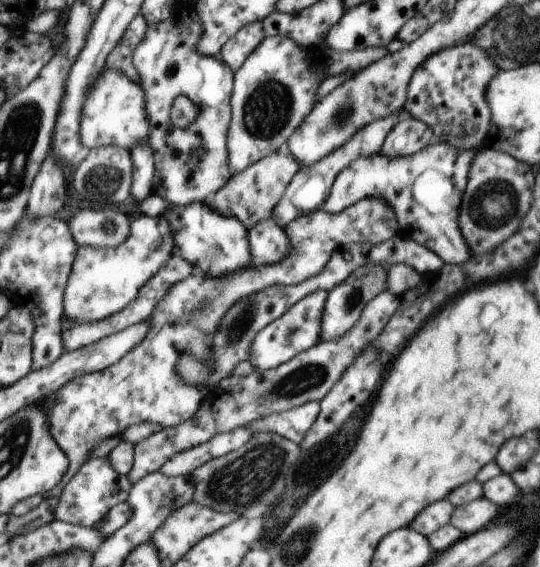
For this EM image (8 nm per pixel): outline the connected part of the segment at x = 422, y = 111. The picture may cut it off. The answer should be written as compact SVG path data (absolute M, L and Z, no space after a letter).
M471 42L463 43L462 45L455 45L449 49L440 50L438 53L432 54L414 73L410 83L408 84L408 91L406 101L404 104L403 111L409 113L415 120L421 121L426 124L433 132L433 140L443 143L449 143L450 145L456 146L462 149L477 149L483 146L485 138L489 136L491 128L491 111L489 103L486 99L486 90L490 80L497 74L497 68L495 61L491 58L491 55L483 49L480 49L477 45Z

